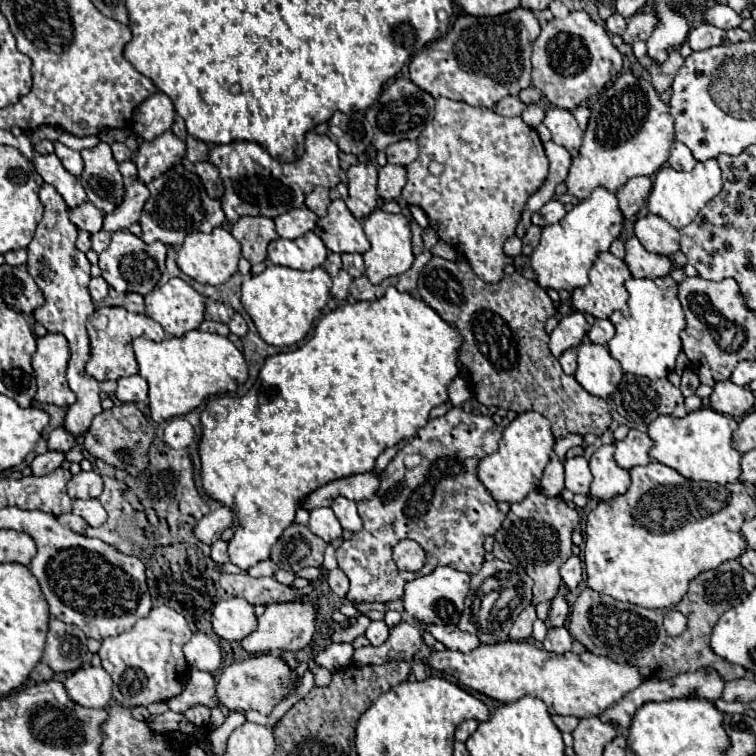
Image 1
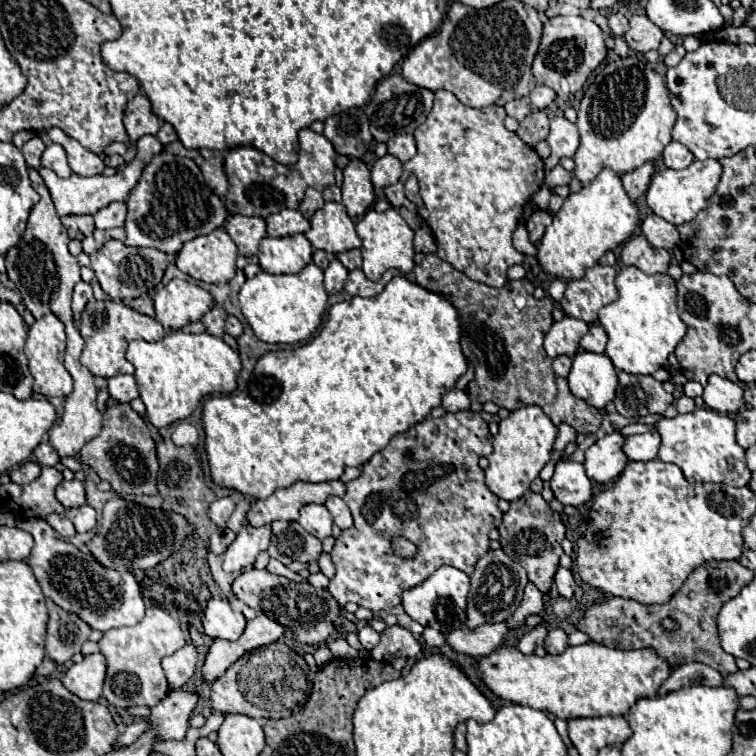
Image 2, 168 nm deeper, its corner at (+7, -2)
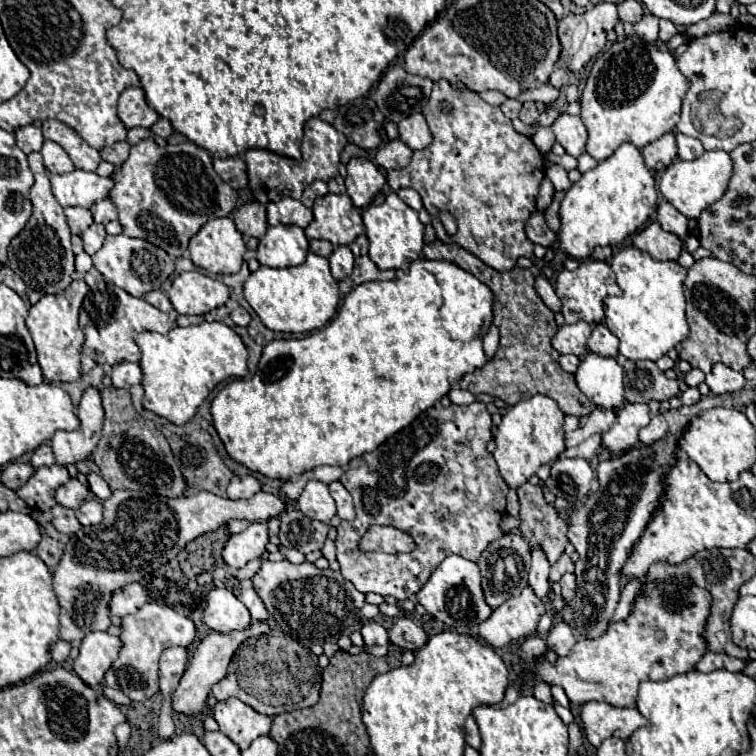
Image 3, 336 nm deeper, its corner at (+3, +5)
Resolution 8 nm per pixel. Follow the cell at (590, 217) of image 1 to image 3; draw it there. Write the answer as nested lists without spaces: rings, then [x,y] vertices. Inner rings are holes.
[[[622,144],[608,160],[584,172],[566,192],[560,206],[560,252],[576,260],[586,260],[592,256],[596,246],[620,244],[646,224],[650,214],[656,210],[656,202],[658,192],[654,174],[644,166],[640,150],[632,144]]]

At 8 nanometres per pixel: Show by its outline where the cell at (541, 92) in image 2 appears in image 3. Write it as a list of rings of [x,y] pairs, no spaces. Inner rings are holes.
[[[558,68],[558,70],[554,70],[554,72],[550,74],[548,84],[554,86],[554,88],[562,88],[564,84],[568,84],[568,80],[570,80],[570,74],[564,72],[564,68]]]

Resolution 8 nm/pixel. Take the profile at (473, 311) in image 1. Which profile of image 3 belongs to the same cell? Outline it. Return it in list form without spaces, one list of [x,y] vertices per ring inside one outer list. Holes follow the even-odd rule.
[[[436,240],[434,244],[424,246],[424,258],[426,260],[446,260],[456,264],[458,268],[474,274],[482,284],[490,286],[494,292],[494,326],[500,330],[500,344],[490,362],[486,362],[482,368],[466,374],[460,380],[460,388],[480,394],[486,392],[490,396],[496,396],[504,400],[508,406],[514,406],[520,400],[528,400],[536,394],[544,394],[552,398],[564,414],[572,416],[588,416],[596,404],[592,404],[584,394],[580,394],[580,388],[576,386],[574,374],[568,374],[560,368],[558,372],[558,352],[552,348],[552,332],[556,332],[556,320],[554,312],[542,302],[534,288],[534,280],[538,276],[536,266],[532,268],[512,268],[508,272],[498,272],[484,262],[480,262],[476,256],[466,252],[460,246],[444,244]]]

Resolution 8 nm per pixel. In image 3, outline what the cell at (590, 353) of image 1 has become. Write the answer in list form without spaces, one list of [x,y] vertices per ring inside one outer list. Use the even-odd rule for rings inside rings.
[[[588,352],[576,370],[578,388],[600,408],[616,410],[624,400],[624,368],[612,356]]]

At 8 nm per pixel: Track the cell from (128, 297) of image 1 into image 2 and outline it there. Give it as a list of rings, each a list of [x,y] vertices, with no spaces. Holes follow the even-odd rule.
[[[138,297],[138,299],[134,299],[134,301],[130,303],[130,307],[132,307],[132,309],[136,309],[138,313],[144,313],[144,315],[156,317],[156,313],[154,313],[154,303],[152,303],[152,299],[150,299],[150,297],[146,297],[146,299]]]

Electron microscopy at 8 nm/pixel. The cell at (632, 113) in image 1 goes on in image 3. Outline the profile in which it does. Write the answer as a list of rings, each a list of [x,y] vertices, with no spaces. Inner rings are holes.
[[[638,36],[618,38],[596,58],[580,96],[580,118],[588,128],[586,152],[596,162],[604,162],[624,142],[644,148],[672,132],[680,120],[686,90],[688,82],[676,68],[676,58],[668,50],[660,50],[656,44],[644,42]]]

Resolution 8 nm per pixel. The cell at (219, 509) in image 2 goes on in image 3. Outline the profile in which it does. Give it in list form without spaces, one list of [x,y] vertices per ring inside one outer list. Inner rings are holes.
[[[234,476],[230,480],[230,486],[226,490],[230,500],[240,500],[240,498],[252,498],[260,490],[260,482],[254,476]]]

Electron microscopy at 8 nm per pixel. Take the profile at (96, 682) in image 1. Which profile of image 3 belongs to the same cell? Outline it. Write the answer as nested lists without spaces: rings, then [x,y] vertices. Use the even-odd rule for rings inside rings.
[[[90,632],[80,644],[80,654],[74,660],[74,672],[84,684],[96,688],[104,682],[104,674],[116,660],[118,650],[118,636],[110,636],[106,632]]]

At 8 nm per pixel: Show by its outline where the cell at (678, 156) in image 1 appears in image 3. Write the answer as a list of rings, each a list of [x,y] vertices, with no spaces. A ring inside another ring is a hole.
[[[676,132],[676,146],[678,146],[678,158],[682,160],[696,160],[698,156],[704,154],[702,142],[698,138],[692,138],[680,132]]]

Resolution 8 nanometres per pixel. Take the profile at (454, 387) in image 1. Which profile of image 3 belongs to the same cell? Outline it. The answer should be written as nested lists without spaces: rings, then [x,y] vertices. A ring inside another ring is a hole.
[[[454,386],[452,390],[450,390],[450,394],[448,394],[448,398],[454,402],[454,404],[472,404],[476,398],[474,398],[474,394],[470,394],[468,390],[462,390],[462,388],[458,388],[458,386]]]

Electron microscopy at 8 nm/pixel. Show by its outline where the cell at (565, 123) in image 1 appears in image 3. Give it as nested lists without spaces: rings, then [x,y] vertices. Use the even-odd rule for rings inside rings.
[[[560,114],[556,122],[552,124],[552,132],[556,136],[556,142],[564,146],[568,154],[578,158],[584,152],[586,144],[586,126],[580,120],[580,116],[570,116],[570,114]]]

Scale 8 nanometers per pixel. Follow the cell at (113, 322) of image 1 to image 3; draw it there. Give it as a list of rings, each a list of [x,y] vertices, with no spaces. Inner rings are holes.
[[[112,284],[106,286],[94,286],[90,288],[84,306],[82,306],[82,322],[84,322],[84,354],[92,358],[96,364],[108,364],[116,366],[120,362],[138,362],[140,350],[134,344],[134,334],[150,330],[158,334],[168,334],[172,330],[170,316],[160,312],[158,308],[150,306],[142,298],[134,298],[122,288],[116,288]]]

